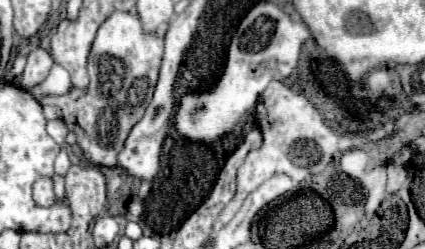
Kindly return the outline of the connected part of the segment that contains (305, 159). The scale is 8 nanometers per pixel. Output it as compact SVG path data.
M271 82L257 102L257 122L263 134L263 144L251 150L237 172L237 194L231 200L231 214L243 204L249 192L269 180L273 174L287 174L295 182L303 182L309 176L321 174L333 156L339 152L339 134L333 132L317 108L301 94L293 92L281 82Z

